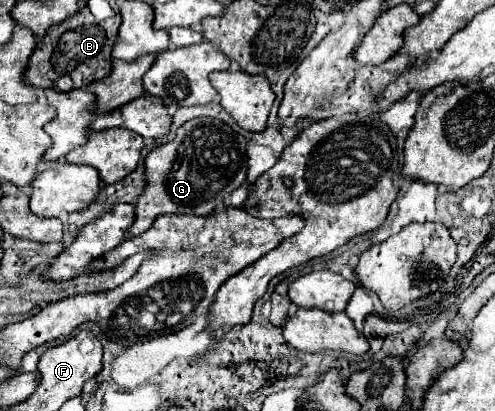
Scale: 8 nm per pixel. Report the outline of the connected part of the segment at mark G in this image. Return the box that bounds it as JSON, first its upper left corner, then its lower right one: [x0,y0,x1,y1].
[131,118,247,234]

